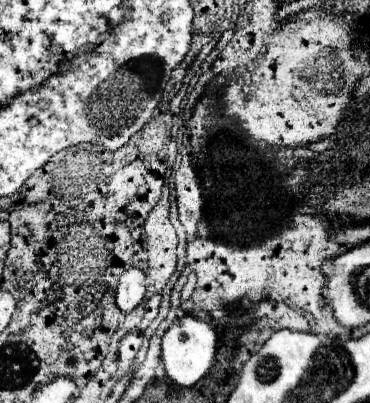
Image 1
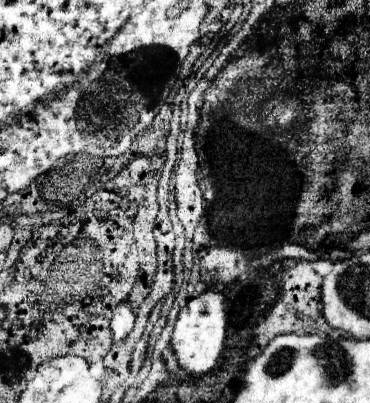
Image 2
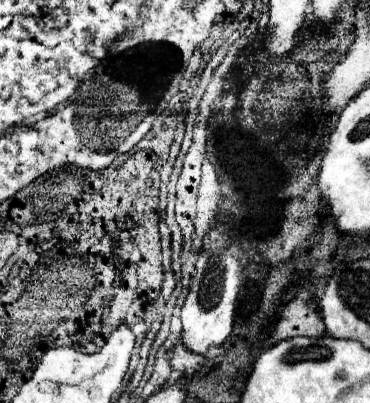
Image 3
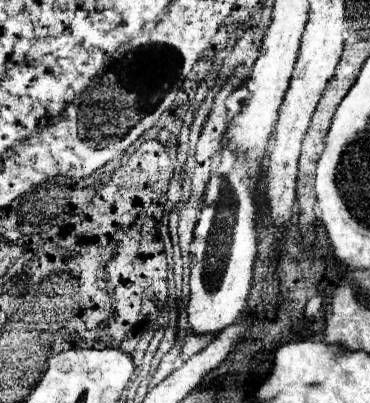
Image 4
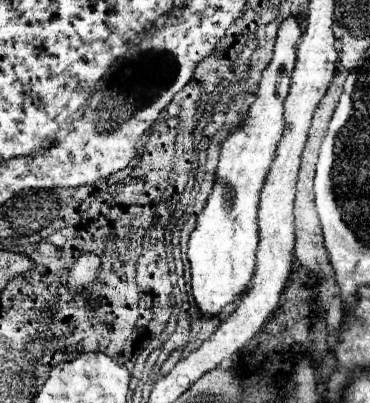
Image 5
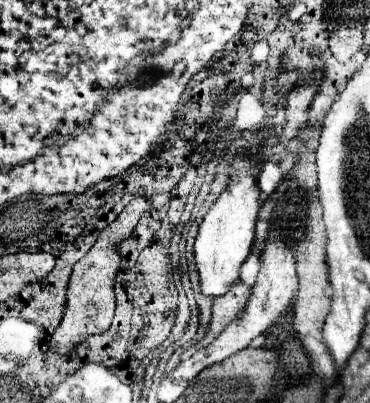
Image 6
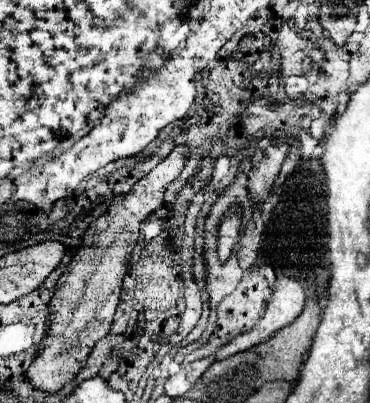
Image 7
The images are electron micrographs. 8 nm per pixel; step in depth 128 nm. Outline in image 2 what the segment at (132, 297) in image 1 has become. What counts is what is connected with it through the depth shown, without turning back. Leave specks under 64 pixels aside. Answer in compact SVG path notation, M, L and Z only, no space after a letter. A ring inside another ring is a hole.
M120 302L112 316L114 342L122 342L132 328L134 328L134 310L132 310L130 302Z

